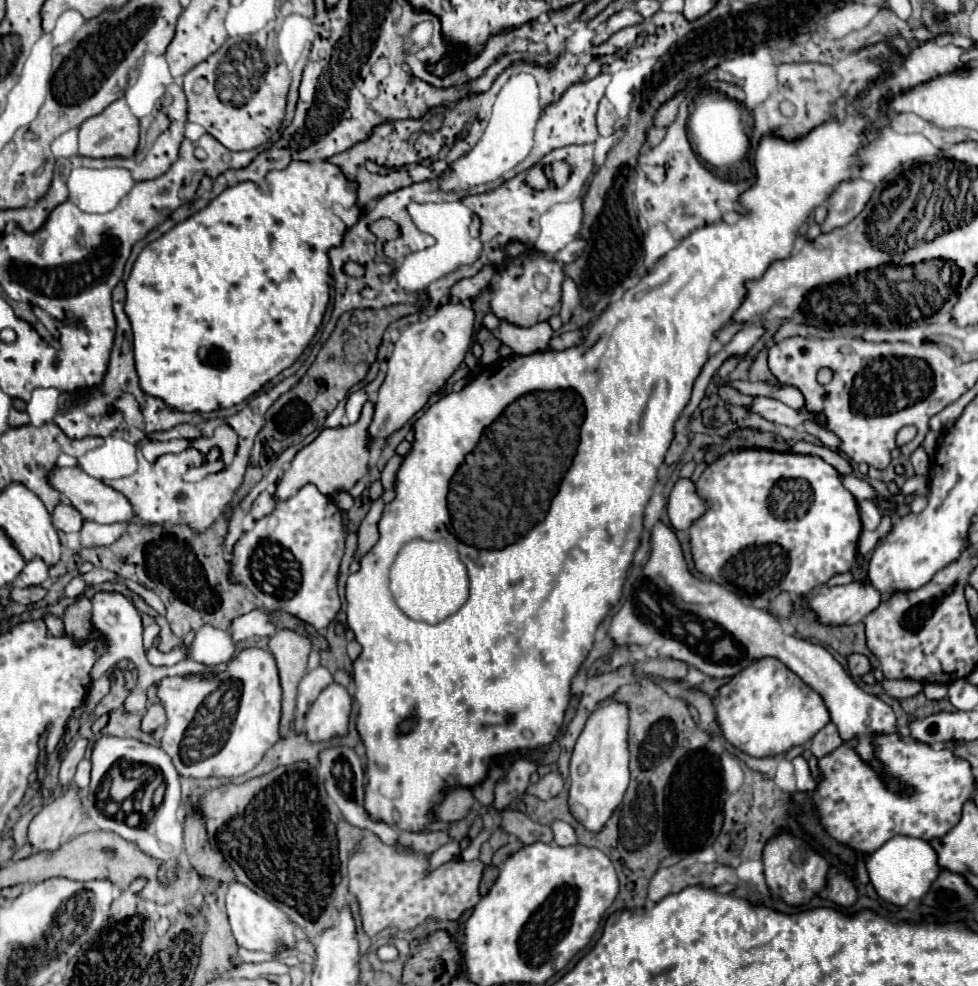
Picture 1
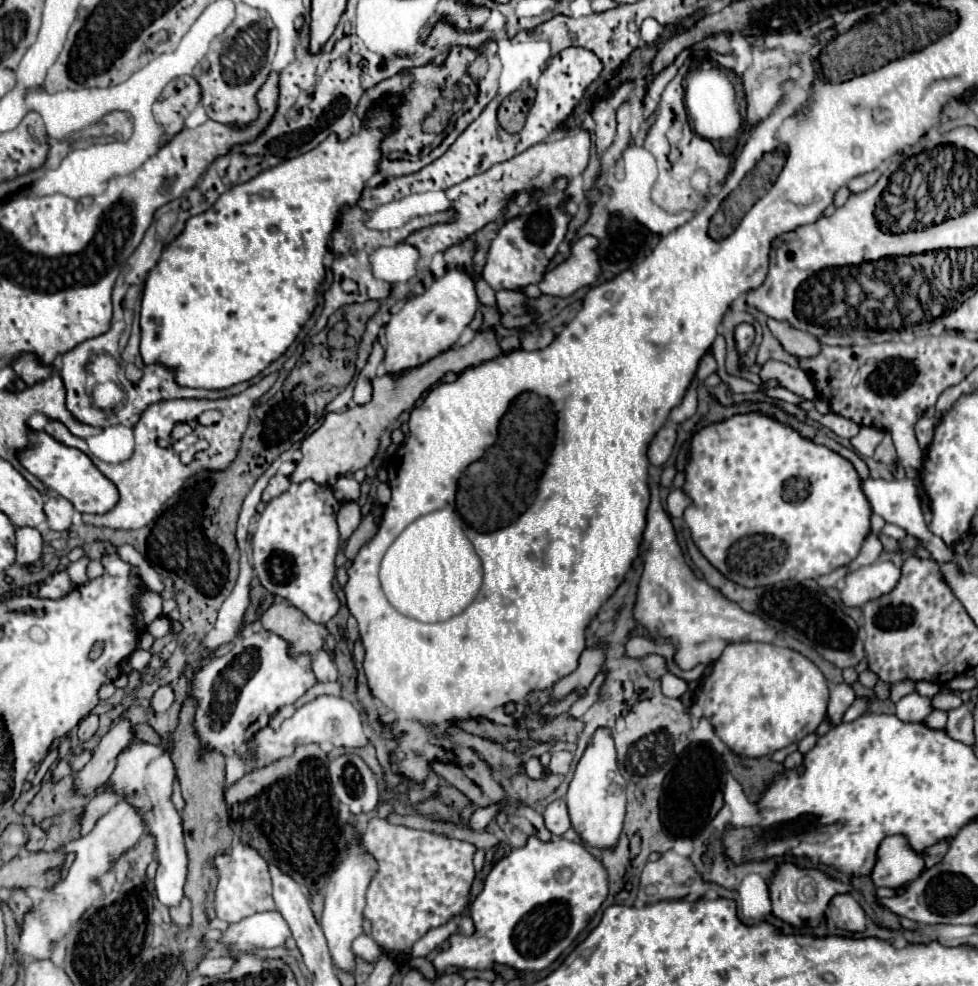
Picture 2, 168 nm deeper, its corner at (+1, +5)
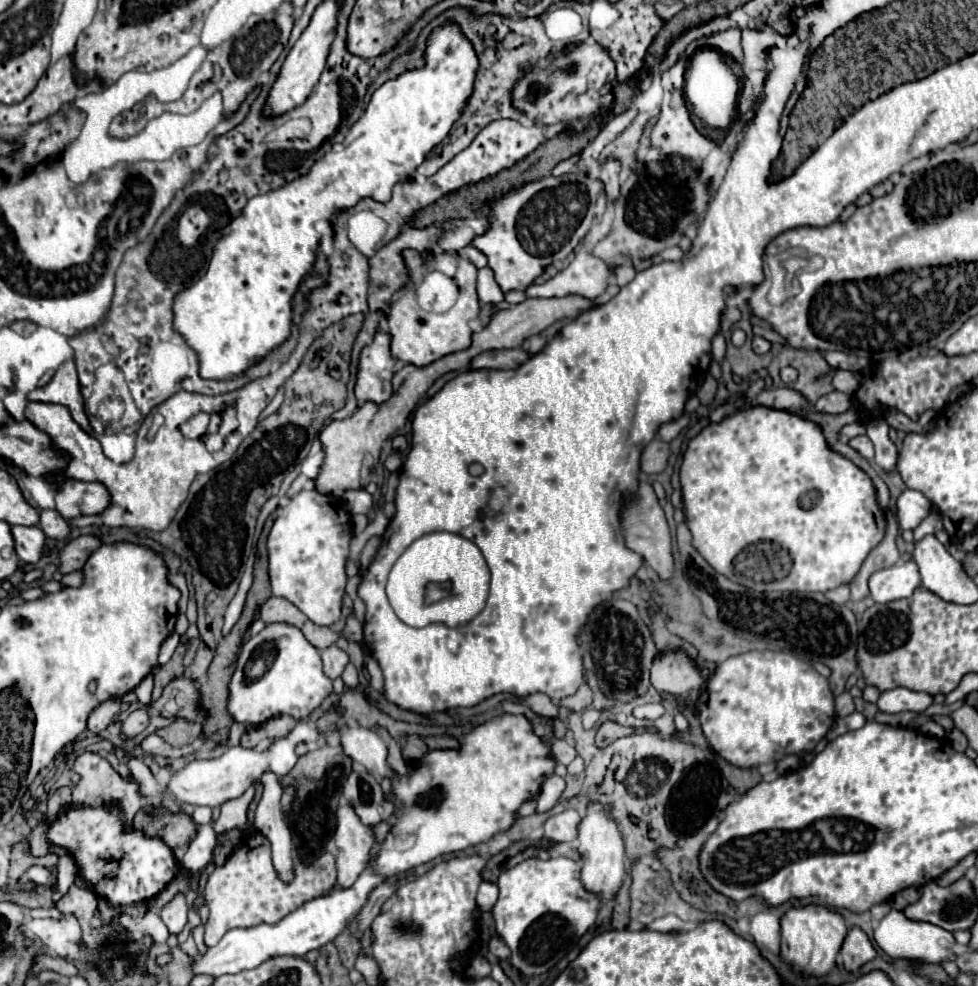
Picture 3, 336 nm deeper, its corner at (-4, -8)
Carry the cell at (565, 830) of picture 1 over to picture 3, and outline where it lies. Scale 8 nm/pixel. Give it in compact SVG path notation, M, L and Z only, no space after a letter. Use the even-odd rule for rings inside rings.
M566 809L558 815L552 815L544 823L544 831L546 831L546 837L554 843L574 841L578 835L578 823L580 823L580 815L574 809Z

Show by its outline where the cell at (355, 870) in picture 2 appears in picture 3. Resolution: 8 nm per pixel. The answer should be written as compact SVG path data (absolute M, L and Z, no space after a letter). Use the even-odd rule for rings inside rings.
M348 803L338 805L334 817L336 817L336 829L332 837L338 847L338 857L336 857L338 885L350 887L370 861L374 835L372 829L366 827L358 819L358 815L354 815L354 809Z

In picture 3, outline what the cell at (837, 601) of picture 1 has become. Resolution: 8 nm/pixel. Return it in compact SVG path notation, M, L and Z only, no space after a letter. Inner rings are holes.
M898 561L896 565L880 569L870 577L870 597L876 603L890 603L910 597L918 585L918 565L914 561Z

